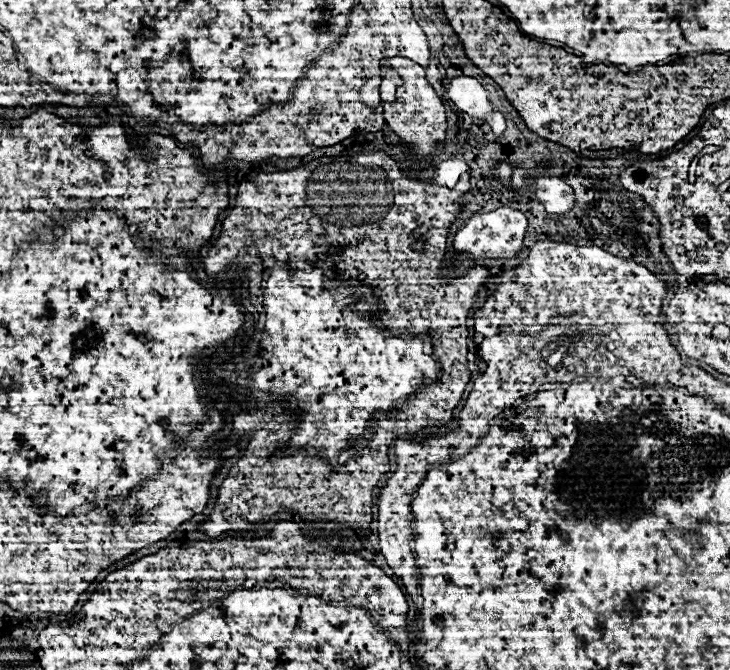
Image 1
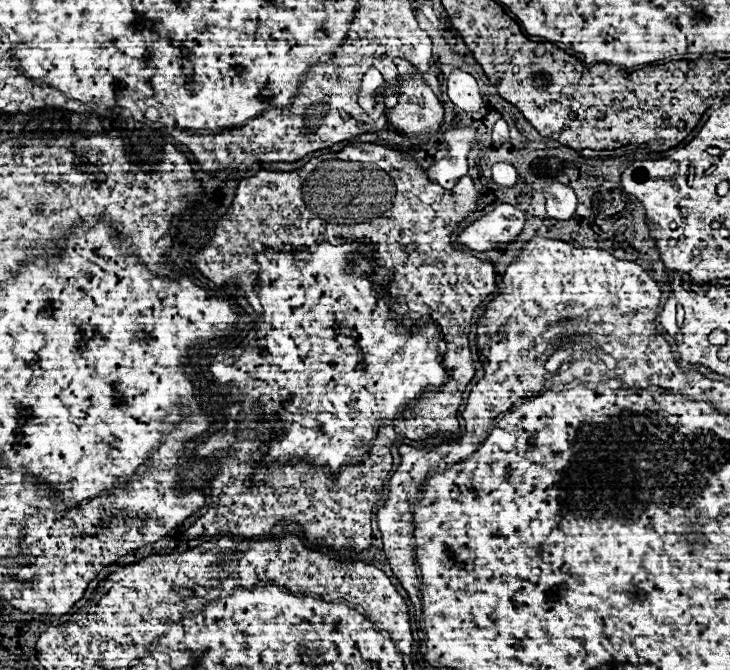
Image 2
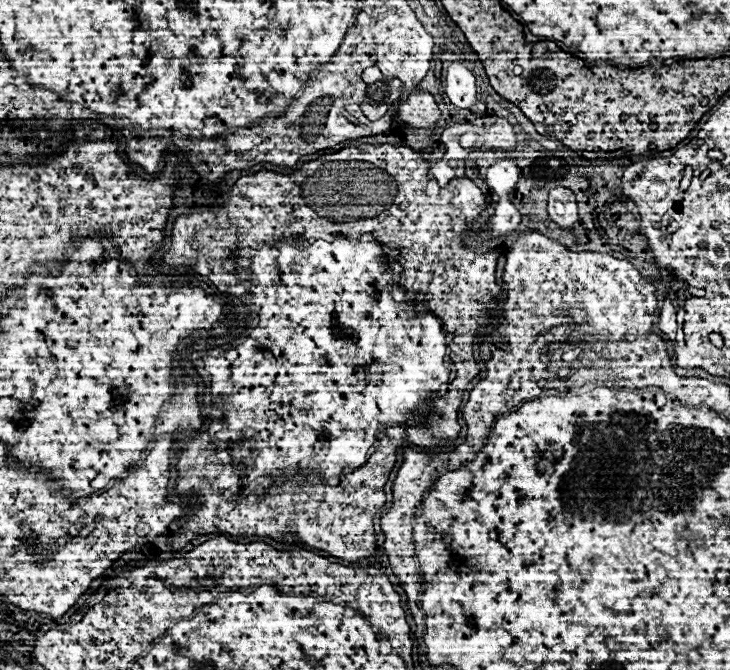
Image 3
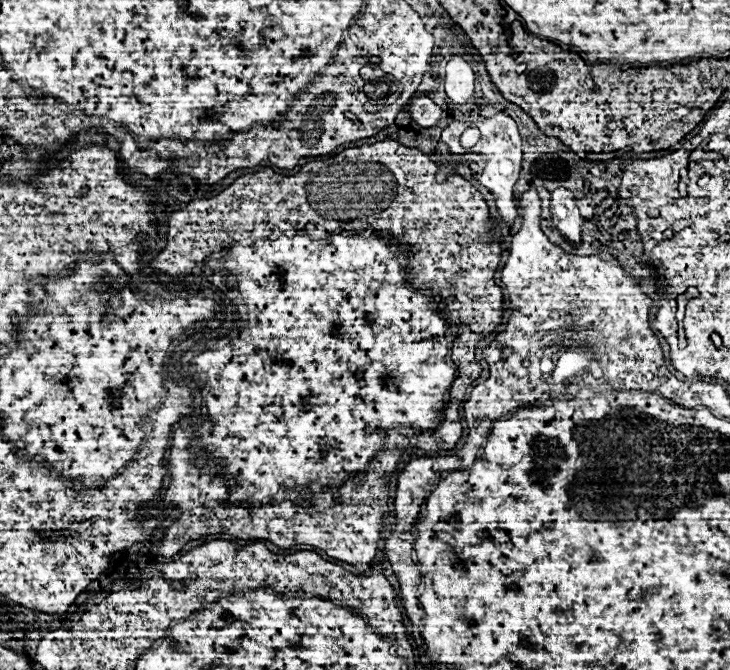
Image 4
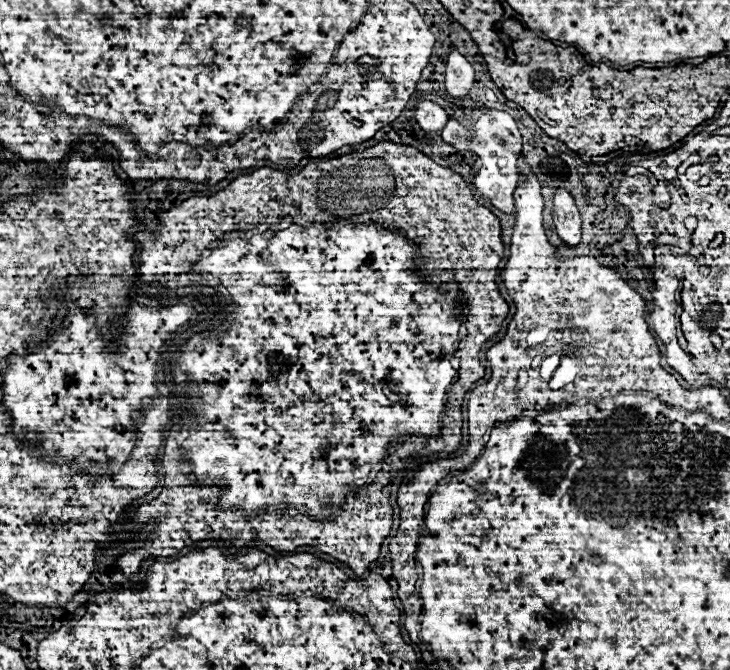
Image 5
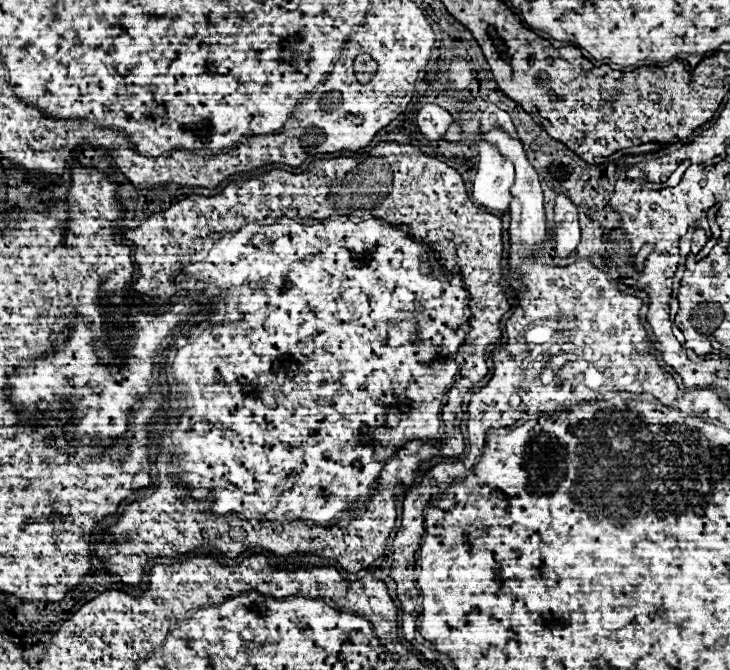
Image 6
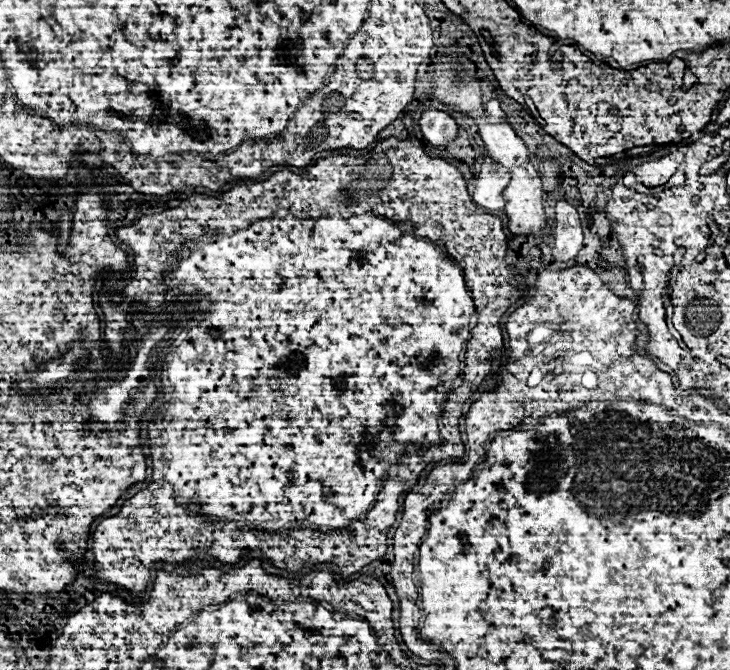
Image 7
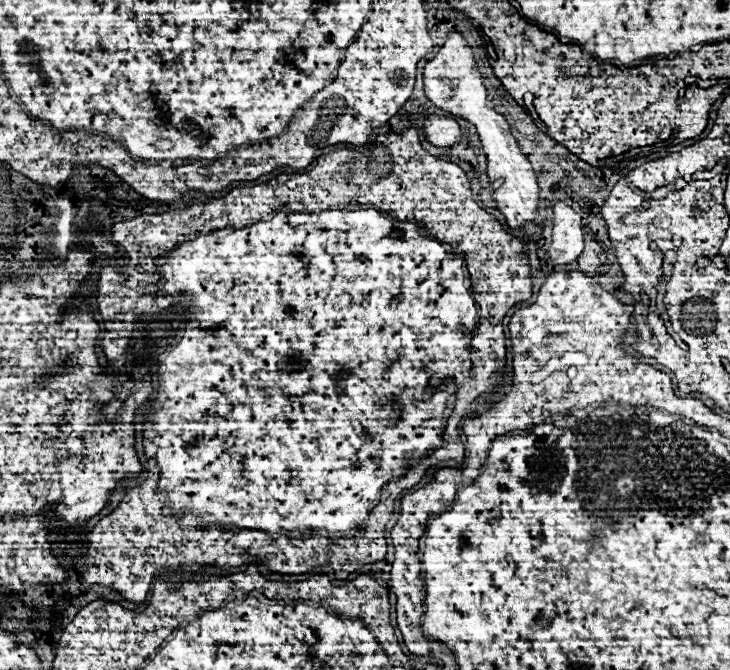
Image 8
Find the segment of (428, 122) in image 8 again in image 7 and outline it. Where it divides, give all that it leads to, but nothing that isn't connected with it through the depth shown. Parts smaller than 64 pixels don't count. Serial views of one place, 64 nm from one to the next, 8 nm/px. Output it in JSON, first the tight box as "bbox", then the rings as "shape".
{"bbox":[418,108,458,146],"shape":[[[436,108],[424,110],[418,124],[420,124],[424,138],[432,146],[444,146],[444,144],[452,142],[458,134],[458,126],[456,126],[454,118],[442,110],[436,110]]]}

